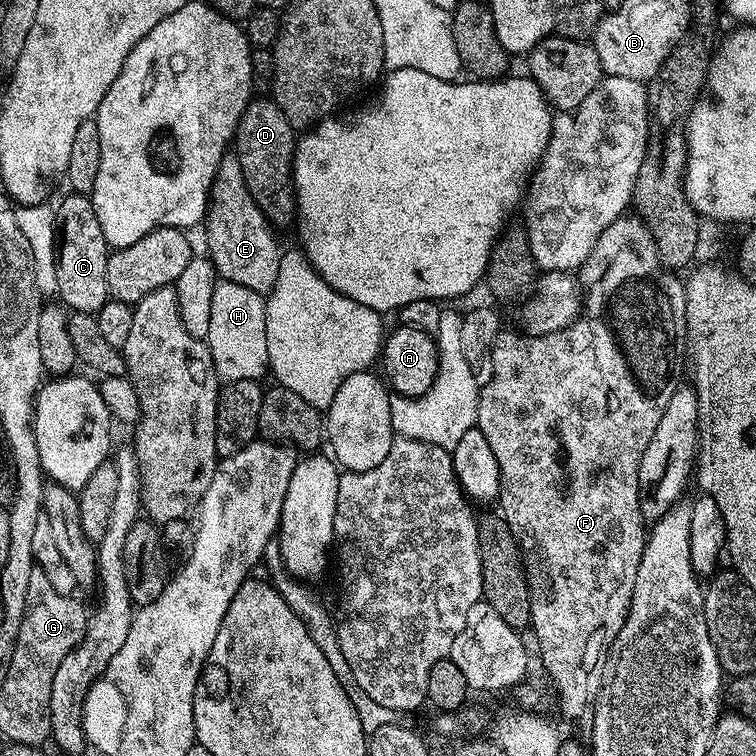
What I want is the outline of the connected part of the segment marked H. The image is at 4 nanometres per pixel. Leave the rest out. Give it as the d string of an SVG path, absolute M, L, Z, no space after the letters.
M221 279L217 283L214 302L210 302L210 330L206 343L221 381L259 381L260 375L269 371L265 303L261 293L238 281Z

